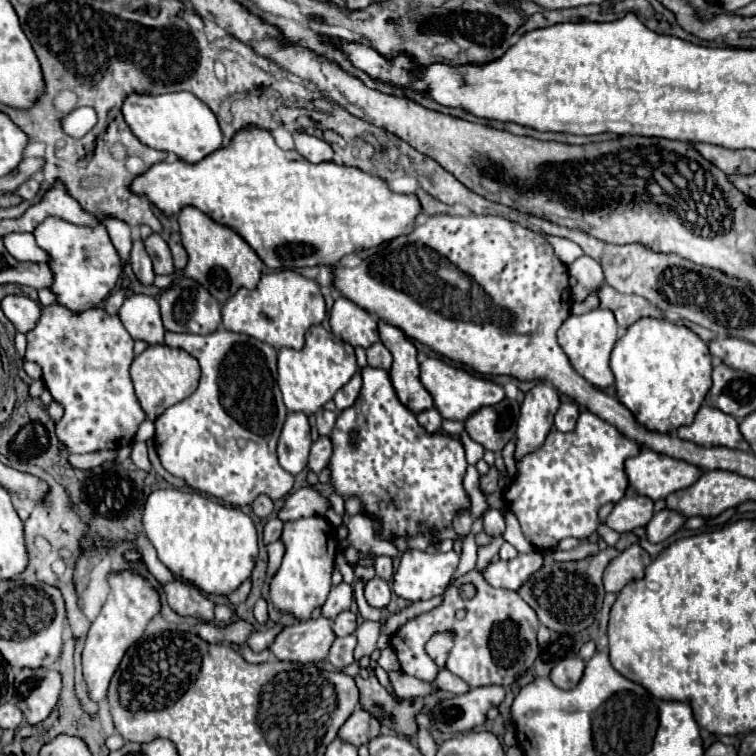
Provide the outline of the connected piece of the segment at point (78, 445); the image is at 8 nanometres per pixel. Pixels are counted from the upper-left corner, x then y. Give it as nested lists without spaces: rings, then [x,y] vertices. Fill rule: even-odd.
[[[58,303],[42,305],[40,319],[26,333],[28,349],[26,359],[42,367],[44,387],[50,391],[52,399],[64,407],[62,419],[56,423],[58,439],[68,447],[70,453],[92,453],[100,449],[118,449],[124,441],[128,445],[138,425],[146,419],[130,379],[130,363],[134,359],[134,341],[124,329],[118,315],[108,315],[102,307],[90,307],[86,311],[70,311]]]

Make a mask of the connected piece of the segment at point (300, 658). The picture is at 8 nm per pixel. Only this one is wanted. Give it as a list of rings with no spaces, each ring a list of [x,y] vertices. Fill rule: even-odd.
[[[320,615],[284,627],[284,631],[272,643],[270,651],[276,659],[282,661],[314,663],[328,655],[330,643],[334,639],[336,635],[332,631],[332,619]]]

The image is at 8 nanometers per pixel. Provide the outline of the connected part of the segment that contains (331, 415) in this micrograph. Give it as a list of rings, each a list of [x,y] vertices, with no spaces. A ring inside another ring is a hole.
[[[320,411],[316,413],[316,429],[320,435],[330,435],[336,423],[336,413],[334,411]]]

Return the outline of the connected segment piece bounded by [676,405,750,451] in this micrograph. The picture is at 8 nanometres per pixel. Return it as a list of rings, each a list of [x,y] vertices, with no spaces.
[[[702,405],[696,413],[692,425],[678,427],[676,435],[686,441],[694,441],[702,447],[728,447],[728,449],[742,449],[748,451],[750,445],[742,437],[738,429],[738,421],[732,415],[722,413],[716,407]]]

